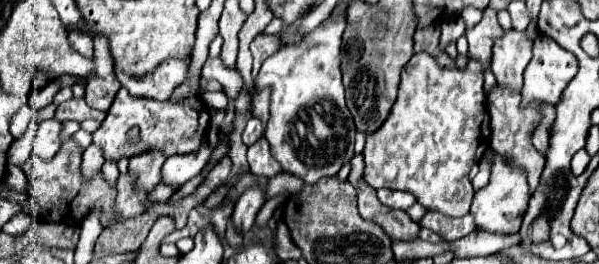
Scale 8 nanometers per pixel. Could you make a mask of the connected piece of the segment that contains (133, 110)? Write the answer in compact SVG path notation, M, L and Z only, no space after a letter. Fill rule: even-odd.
M124 87L118 91L112 107L106 113L106 119L102 125L92 133L92 143L98 145L104 153L106 161L120 161L122 157L132 157L148 149L158 149L166 157L170 155L184 155L200 149L202 139L208 129L208 107L204 101L196 95L186 97L184 101L172 103L172 101L154 101L154 99L138 99L132 97ZM132 127L140 127L142 131L142 143L130 145L126 141L126 131Z

